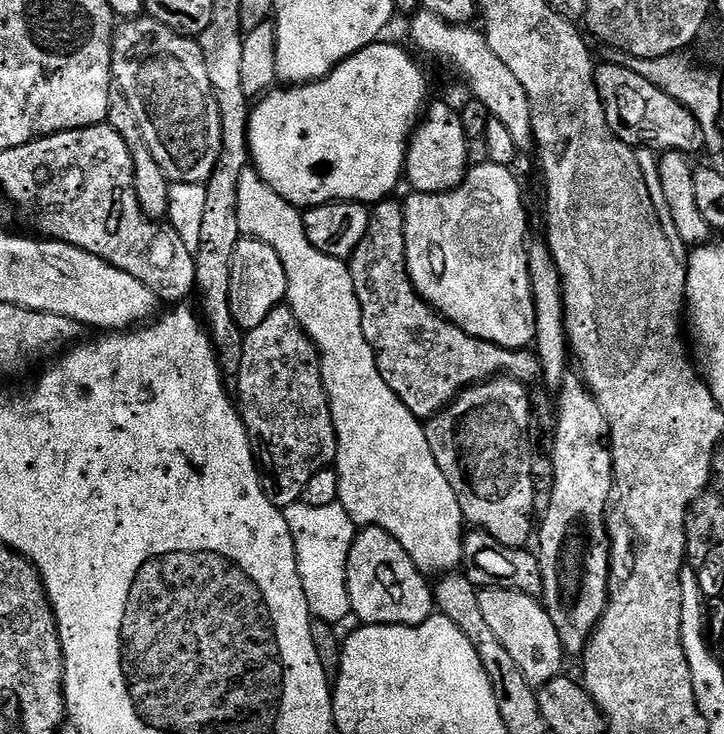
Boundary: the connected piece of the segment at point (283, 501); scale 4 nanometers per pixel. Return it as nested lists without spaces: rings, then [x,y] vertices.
[[[287,306],[274,309],[262,326],[256,326],[246,333],[242,346],[242,366],[234,378],[234,384],[240,419],[248,431],[256,467],[260,470],[260,485],[266,498],[270,498],[274,507],[281,510],[301,503],[310,478],[335,461],[336,431],[320,373],[320,351]]]

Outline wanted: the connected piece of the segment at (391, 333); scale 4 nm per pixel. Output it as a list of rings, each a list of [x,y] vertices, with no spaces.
[[[389,198],[371,205],[372,217],[366,238],[358,244],[358,250],[354,250],[350,258],[354,292],[358,294],[358,306],[362,310],[362,330],[366,334],[366,342],[370,342],[374,350],[378,370],[382,378],[386,378],[386,386],[390,386],[390,390],[394,390],[394,394],[402,398],[410,414],[414,414],[421,422],[427,422],[439,412],[443,412],[457,395],[469,386],[479,386],[500,377],[518,380],[525,386],[532,386],[535,380],[539,381],[542,377],[542,366],[535,351],[503,348],[474,338],[462,331],[457,324],[451,324],[416,293],[416,288],[408,276],[404,209],[394,201],[395,199]]]

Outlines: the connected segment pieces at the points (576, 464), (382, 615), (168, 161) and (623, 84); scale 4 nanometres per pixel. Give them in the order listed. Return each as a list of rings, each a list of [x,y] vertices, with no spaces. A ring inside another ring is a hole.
[[[579,375],[564,377],[558,389],[556,404],[556,437],[552,447],[552,497],[550,506],[542,514],[538,524],[540,548],[538,555],[542,566],[542,603],[558,630],[565,653],[569,657],[579,657],[588,645],[592,632],[598,626],[608,605],[608,579],[610,578],[610,558],[612,542],[610,539],[610,515],[608,503],[614,496],[614,469],[612,467],[612,446],[608,434],[608,423],[602,406],[592,397],[591,390]]]
[[[360,528],[350,546],[350,558],[346,562],[346,586],[350,594],[351,615],[357,616],[361,625],[389,624],[390,626],[410,626],[416,628],[434,615],[434,588],[427,584],[425,573],[402,550],[398,538],[381,528]]]
[[[128,18],[121,24],[124,25],[121,28],[119,25],[115,29],[112,38],[112,79],[115,87],[124,95],[126,102],[130,102],[131,108],[134,109],[134,115],[138,118],[138,126],[146,138],[146,146],[150,146],[158,166],[162,166],[162,170],[168,175],[168,179],[173,184],[207,184],[210,174],[214,174],[214,166],[218,162],[220,151],[222,150],[222,118],[218,114],[218,102],[214,102],[210,78],[206,75],[206,62],[202,58],[199,43],[193,37],[171,32],[165,24],[151,18]]]
[[[601,63],[596,69],[596,85],[610,130],[614,130],[616,137],[633,150],[648,148],[660,154],[693,154],[692,152],[700,152],[705,147],[702,126],[691,110],[658,86],[654,86],[654,82],[642,78],[642,74],[638,74],[631,66]]]

